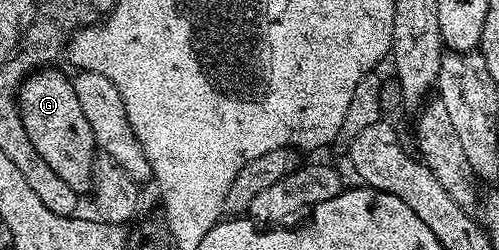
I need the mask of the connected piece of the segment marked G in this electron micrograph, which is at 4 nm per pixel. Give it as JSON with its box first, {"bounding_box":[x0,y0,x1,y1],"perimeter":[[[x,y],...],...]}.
{"bounding_box":[16,67,96,195],"perimeter":[[[43,67],[23,81],[16,98],[18,114],[40,159],[44,159],[44,163],[48,163],[48,167],[52,167],[52,171],[72,187],[72,191],[86,195],[94,188],[96,146],[92,127],[88,127],[88,119],[84,119],[73,80],[54,68],[58,67]]]}

